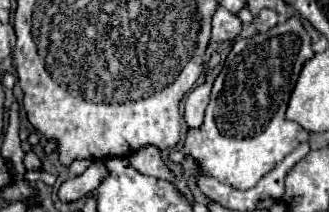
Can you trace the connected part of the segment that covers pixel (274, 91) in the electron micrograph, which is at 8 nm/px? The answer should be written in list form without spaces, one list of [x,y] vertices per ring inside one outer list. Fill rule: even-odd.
[[[288,19],[264,35],[244,39],[244,45],[238,39],[214,81],[202,127],[188,129],[184,147],[174,151],[170,159],[182,163],[186,157],[192,157],[200,169],[220,183],[228,183],[240,191],[254,187],[288,153],[310,139],[310,131],[286,119],[286,107],[302,65],[312,55],[310,35],[298,19]]]

